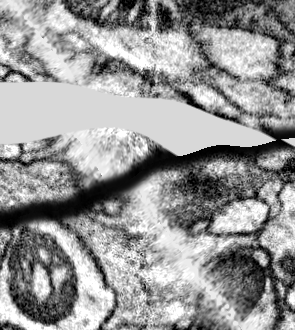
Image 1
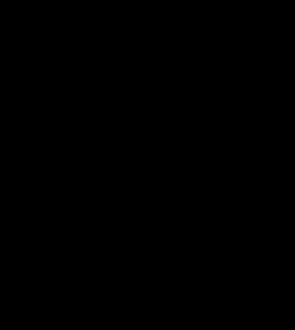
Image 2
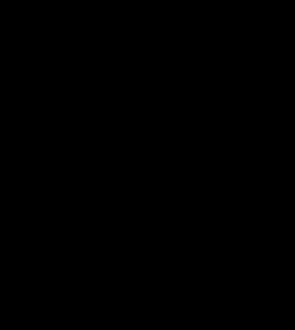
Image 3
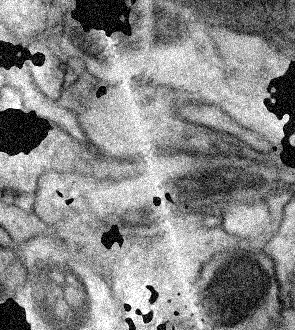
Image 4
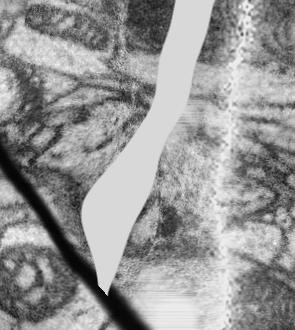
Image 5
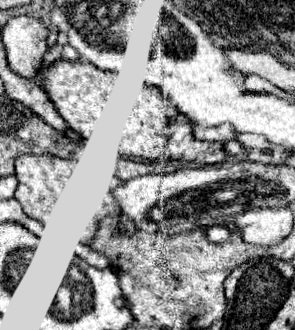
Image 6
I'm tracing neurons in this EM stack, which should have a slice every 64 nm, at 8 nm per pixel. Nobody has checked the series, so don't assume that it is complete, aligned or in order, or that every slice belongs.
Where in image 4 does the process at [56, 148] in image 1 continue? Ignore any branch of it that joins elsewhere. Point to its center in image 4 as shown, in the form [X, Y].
[68, 100]

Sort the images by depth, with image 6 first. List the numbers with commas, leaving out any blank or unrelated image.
6, 4, 1, 5

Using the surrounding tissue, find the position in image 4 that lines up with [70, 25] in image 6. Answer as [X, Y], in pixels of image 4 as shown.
[88, 52]

